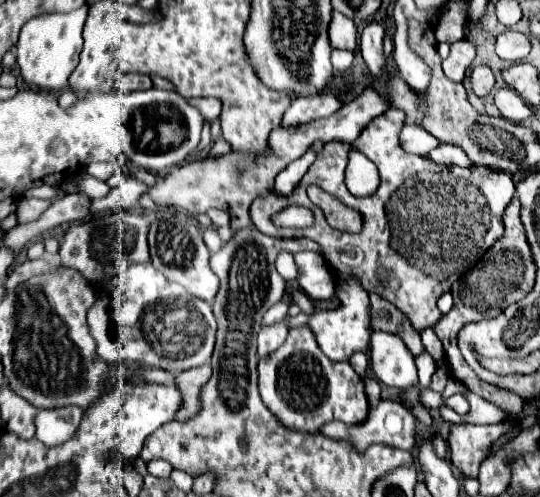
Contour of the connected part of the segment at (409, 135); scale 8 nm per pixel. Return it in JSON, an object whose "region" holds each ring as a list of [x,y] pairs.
{"region":[[[405,125],[401,129],[401,137],[399,137],[399,145],[413,155],[427,156],[427,151],[435,149],[439,145],[439,141],[433,135],[427,135],[427,131],[423,131],[417,125]]]}

